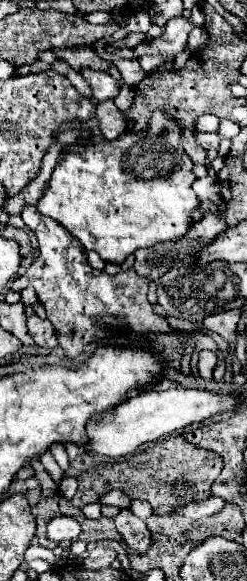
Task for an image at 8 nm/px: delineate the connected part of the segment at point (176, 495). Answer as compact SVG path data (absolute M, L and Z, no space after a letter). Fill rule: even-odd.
M172 435L154 443L152 447L114 461L100 463L78 475L78 491L72 497L74 507L98 503L102 495L112 489L126 493L130 499L148 501L156 515L172 515L176 509L210 497L210 487L222 471L222 457L212 451L198 449L182 435Z

